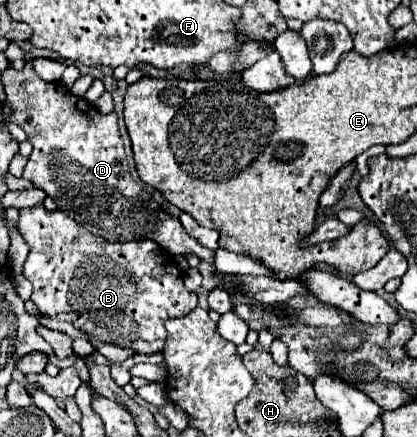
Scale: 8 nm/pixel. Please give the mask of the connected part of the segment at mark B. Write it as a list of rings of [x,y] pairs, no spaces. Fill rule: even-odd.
[[[44,205],[26,207],[20,211],[18,231],[30,245],[30,255],[24,263],[24,277],[34,285],[32,301],[38,311],[46,317],[72,323],[76,329],[94,335],[98,341],[114,343],[118,347],[130,347],[138,353],[156,353],[164,349],[166,329],[164,321],[182,317],[196,307],[196,293],[184,287],[184,275],[178,271],[174,257],[170,257],[158,243],[130,241],[130,243],[108,243],[100,235],[86,231],[74,223],[62,211],[48,211]]]

